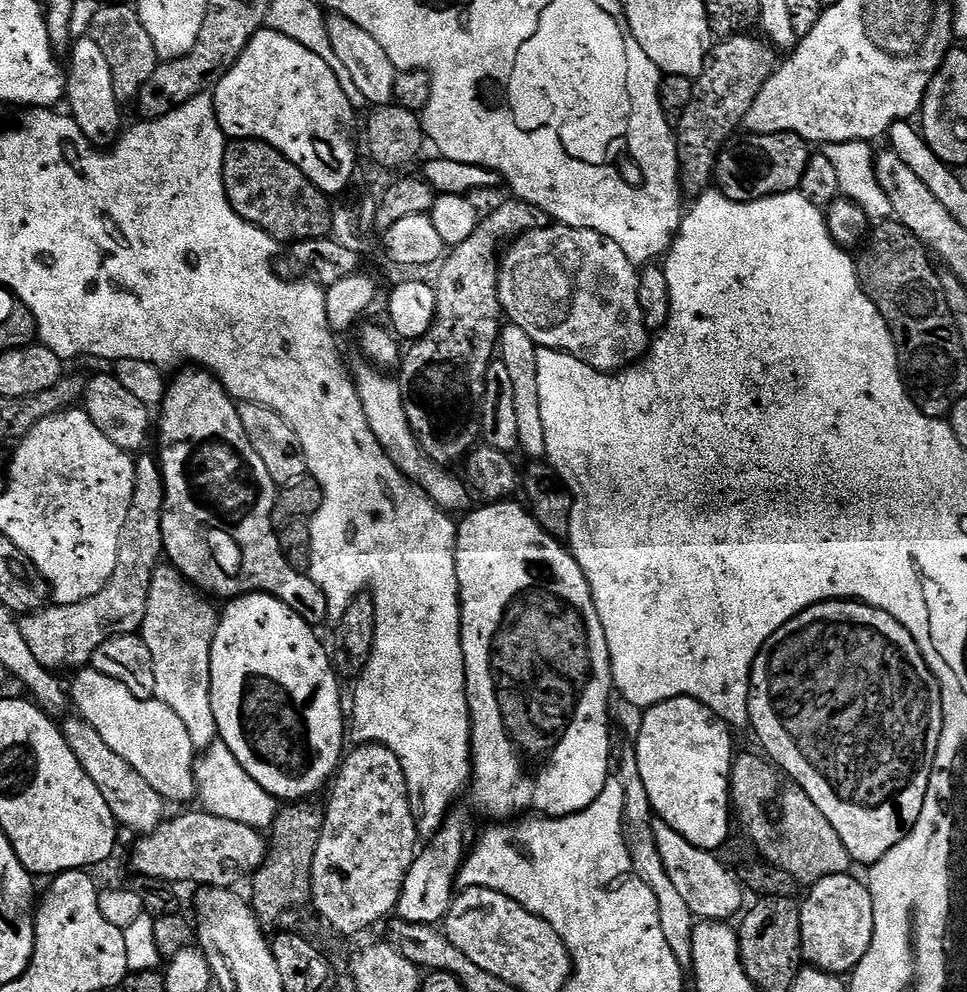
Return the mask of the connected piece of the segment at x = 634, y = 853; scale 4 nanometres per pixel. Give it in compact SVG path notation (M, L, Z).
M619 726L613 729L613 737L618 741L618 747L614 756L614 764L618 769L618 775L624 793L626 794L626 806L622 814L624 823L624 841L630 850L630 862L633 870L654 890L654 898L658 898L658 914L662 918L662 930L666 933L666 942L670 942L670 950L674 950L674 958L684 969L691 969L692 966L692 939L698 920L693 916L690 906L686 906L682 894L670 882L670 874L666 874L666 865L662 862L662 854L658 854L658 842L654 838L654 813L650 794L646 794L646 786L642 786L642 774L638 774L638 758L636 757L636 745L623 729Z

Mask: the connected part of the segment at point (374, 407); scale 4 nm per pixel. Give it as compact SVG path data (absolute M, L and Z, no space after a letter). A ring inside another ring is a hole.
M364 362L361 365L361 368L355 369L354 372L358 398L362 402L362 410L366 410L366 422L370 422L370 430L374 430L374 436L386 450L387 457L394 462L404 477L419 486L427 494L428 499L434 501L444 512L456 514L458 510L465 511L466 504L468 500L470 501L467 484L461 477L454 478L448 474L449 471L443 465L434 463L420 450L410 430L410 418L406 418L399 383L393 377L391 380L388 377L391 375L385 374L371 363Z

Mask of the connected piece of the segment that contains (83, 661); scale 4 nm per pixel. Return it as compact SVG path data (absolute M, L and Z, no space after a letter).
M141 455L136 460L136 473L134 474L134 496L130 498L130 510L126 510L126 522L122 522L122 538L118 542L118 566L114 566L114 574L110 574L110 582L106 582L106 586L102 586L102 590L98 590L98 594L94 594L90 598L86 598L82 602L74 602L73 604L56 604L40 609L39 612L29 612L19 621L22 630L22 638L26 638L26 646L30 646L30 654L34 654L34 658L38 658L38 662L42 662L42 666L53 670L61 670L60 668L72 668L71 670L79 670L85 666L91 665L94 650L98 650L98 646L102 646L102 642L106 642L112 636L130 636L139 633L142 622L146 616L146 602L150 594L150 578L154 570L161 563L162 557L165 555L162 536L162 516L164 504L164 479L162 478L162 470L160 469L160 461L155 455Z

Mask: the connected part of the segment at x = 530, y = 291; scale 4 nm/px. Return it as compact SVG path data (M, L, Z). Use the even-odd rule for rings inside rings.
M553 222L549 228L542 230L530 230L526 234L517 236L515 240L507 245L508 253L504 256L504 261L499 261L496 289L500 291L500 307L503 315L511 323L518 325L530 336L533 342L540 348L552 348L557 354L567 354L586 362L589 366L601 374L611 374L621 371L629 366L635 365L644 359L644 353L650 347L650 330L644 325L644 308L640 304L640 278L637 265L622 254L622 249L618 247L618 242L610 242L602 234L594 230L585 228L568 228L564 224Z

